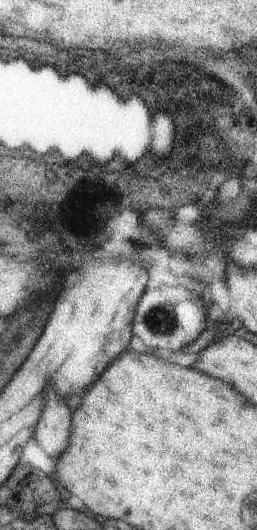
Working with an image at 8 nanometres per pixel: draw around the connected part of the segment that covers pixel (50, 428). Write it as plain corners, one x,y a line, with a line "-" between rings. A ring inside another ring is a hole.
48,392
41,416
33,437
46,456
56,462
69,443
71,415
66,404
56,394

